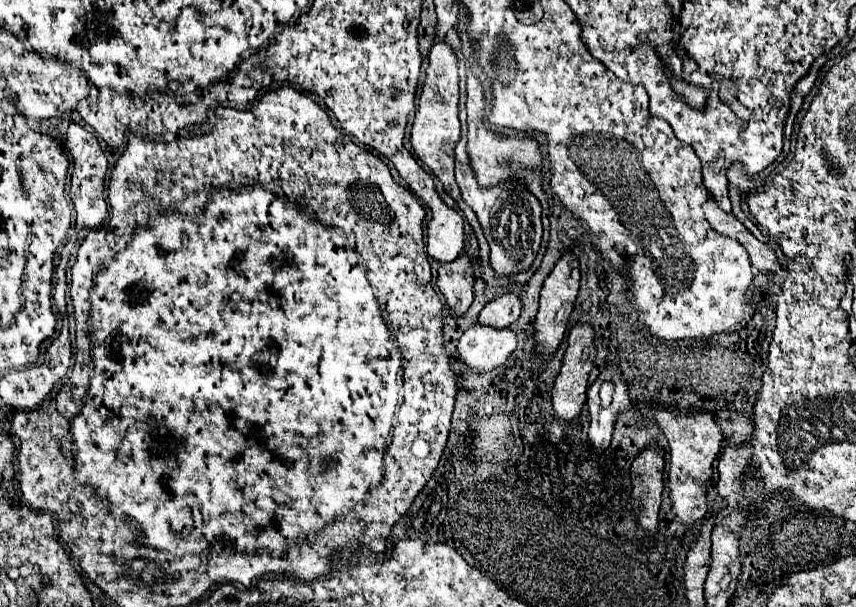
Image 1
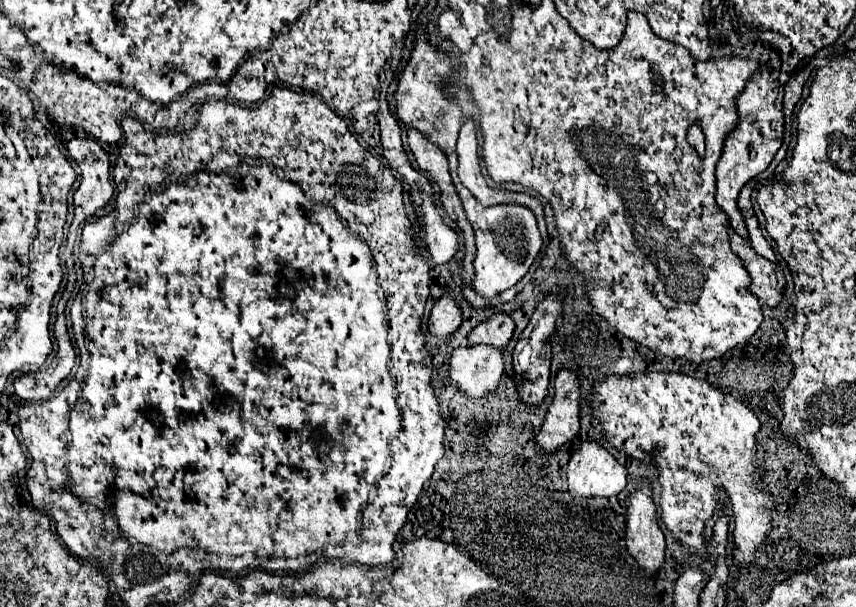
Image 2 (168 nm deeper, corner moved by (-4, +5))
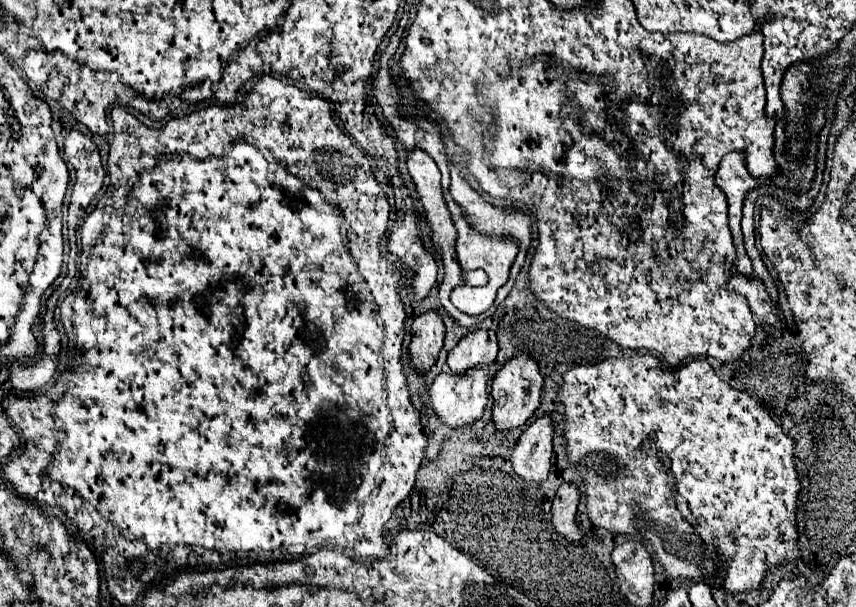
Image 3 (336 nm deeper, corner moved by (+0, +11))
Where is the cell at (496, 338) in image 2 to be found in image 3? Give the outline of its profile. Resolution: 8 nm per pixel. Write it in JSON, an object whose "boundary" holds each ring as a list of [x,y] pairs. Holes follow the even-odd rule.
{"boundary":[[[473,330],[463,336],[449,352],[447,364],[451,372],[461,374],[473,366],[489,366],[497,356],[497,336],[493,330]]]}

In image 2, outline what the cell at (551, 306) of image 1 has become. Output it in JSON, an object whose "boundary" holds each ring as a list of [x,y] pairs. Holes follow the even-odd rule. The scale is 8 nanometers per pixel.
{"boundary":[[[551,294],[547,296],[535,310],[535,314],[531,316],[527,328],[523,330],[521,338],[517,340],[513,358],[513,372],[519,378],[519,386],[515,386],[517,394],[519,394],[519,402],[529,404],[529,406],[541,406],[545,396],[547,396],[547,388],[549,388],[549,362],[551,362],[551,344],[549,344],[549,336],[555,330],[555,318],[559,316],[561,310],[561,296],[559,294]]]}

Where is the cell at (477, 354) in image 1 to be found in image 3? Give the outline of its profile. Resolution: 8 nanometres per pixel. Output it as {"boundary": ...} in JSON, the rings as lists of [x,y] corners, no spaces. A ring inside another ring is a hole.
{"boundary":[[[469,368],[465,374],[453,374],[453,372],[441,372],[433,384],[429,386],[431,394],[431,404],[433,410],[441,416],[441,420],[451,426],[451,428],[461,428],[471,424],[473,420],[481,418],[483,408],[487,406],[489,400],[489,390],[487,390],[487,374],[483,368]]]}

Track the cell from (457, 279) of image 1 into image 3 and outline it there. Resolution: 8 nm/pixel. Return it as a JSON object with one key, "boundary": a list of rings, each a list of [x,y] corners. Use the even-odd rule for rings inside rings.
{"boundary":[[[435,310],[419,314],[411,324],[411,364],[417,372],[427,372],[435,360],[439,350],[443,348],[445,324]]]}

